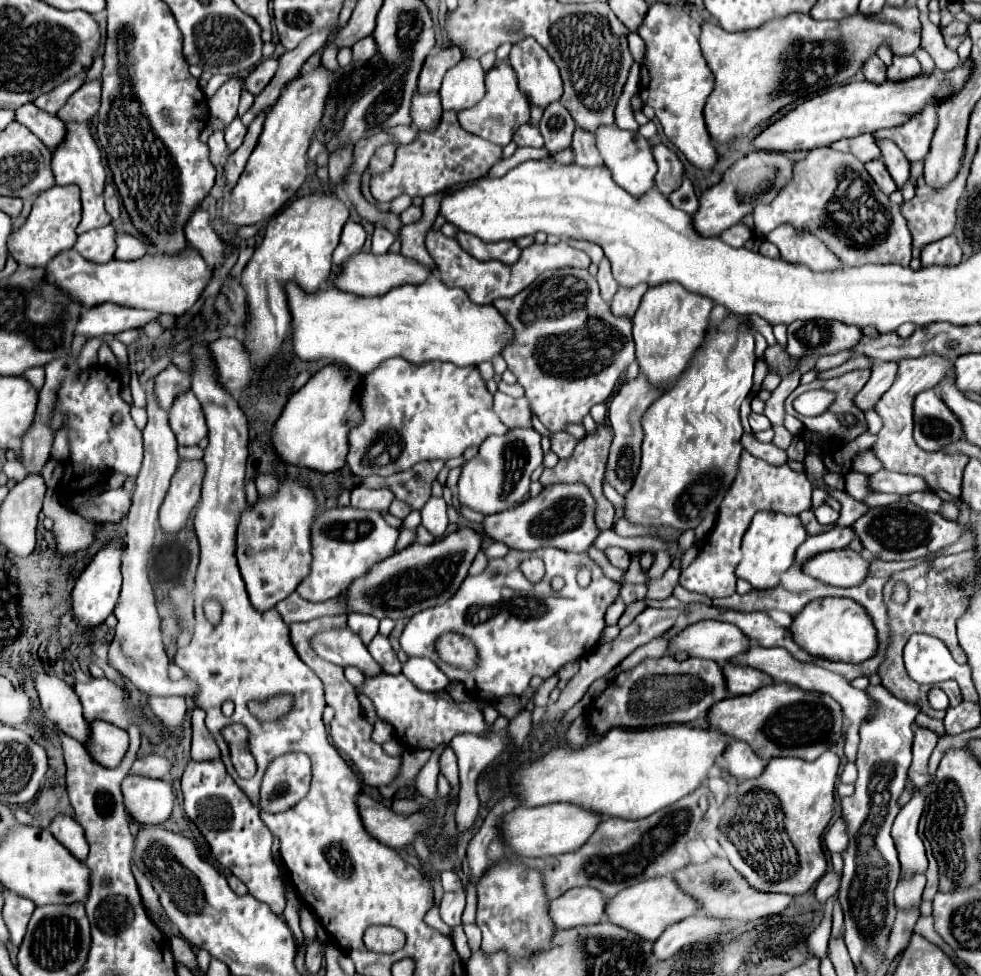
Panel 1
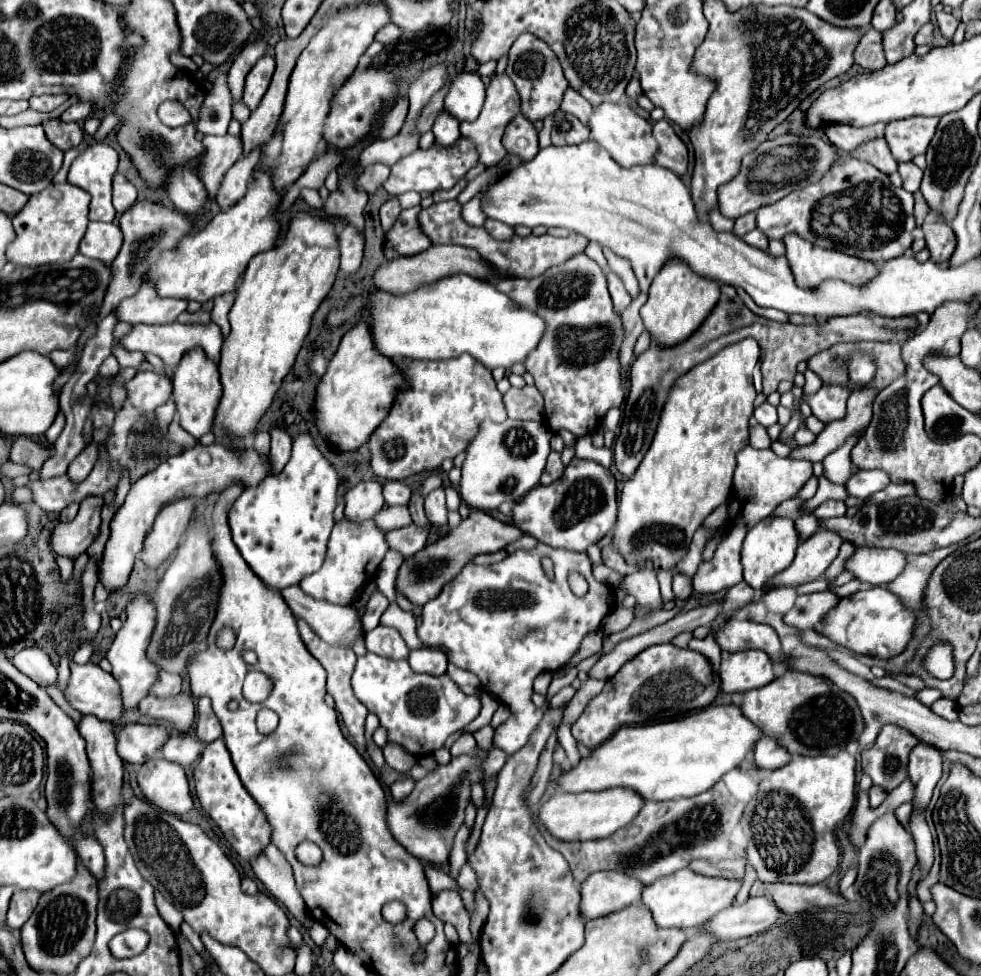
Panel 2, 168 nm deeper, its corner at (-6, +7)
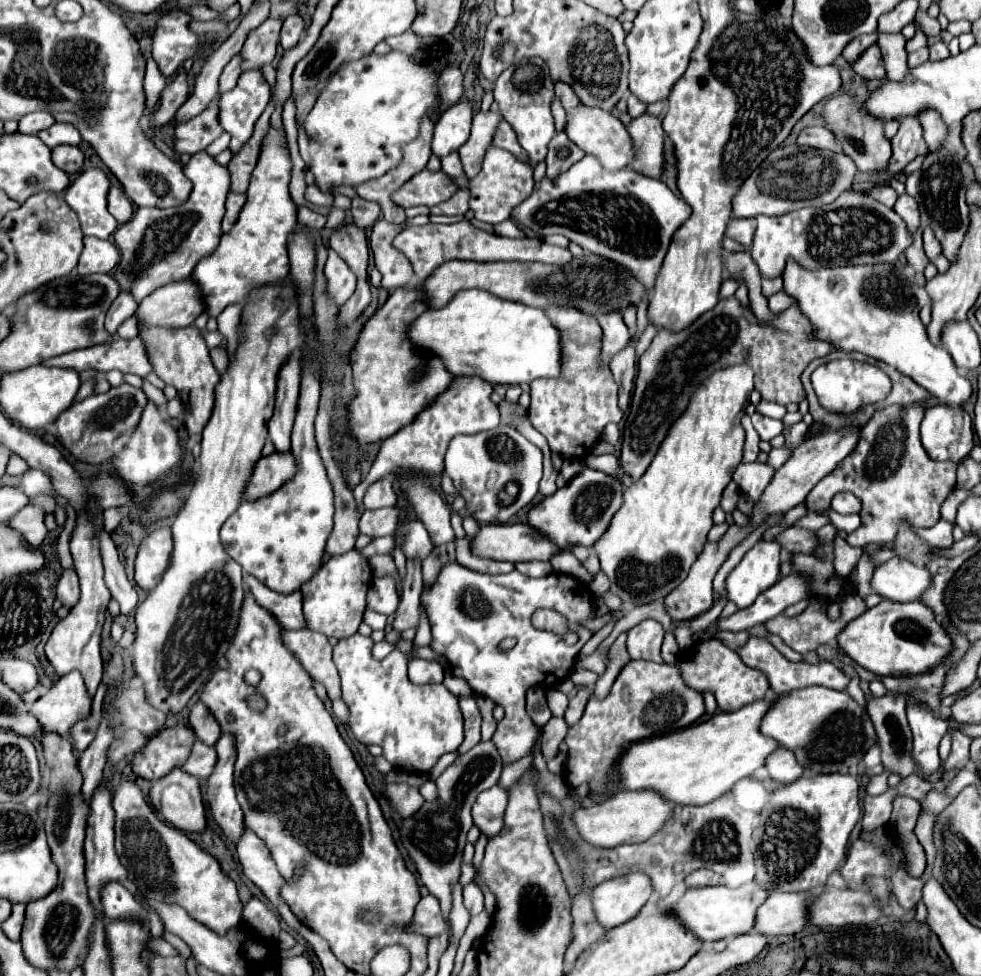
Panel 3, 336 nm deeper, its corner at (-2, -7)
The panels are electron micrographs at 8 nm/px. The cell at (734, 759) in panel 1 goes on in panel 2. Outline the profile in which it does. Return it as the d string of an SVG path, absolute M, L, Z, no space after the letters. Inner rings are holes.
M760 737L754 749L754 761L760 769L778 769L784 763L788 763L792 757L790 753L776 743L772 737Z

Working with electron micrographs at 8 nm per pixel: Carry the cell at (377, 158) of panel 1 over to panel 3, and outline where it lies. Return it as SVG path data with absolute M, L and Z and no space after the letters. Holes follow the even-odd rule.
M362 197L352 199L352 209L350 211L352 211L352 217L354 217L356 225L362 227L362 229L372 225L380 217L380 205L376 201L366 201Z

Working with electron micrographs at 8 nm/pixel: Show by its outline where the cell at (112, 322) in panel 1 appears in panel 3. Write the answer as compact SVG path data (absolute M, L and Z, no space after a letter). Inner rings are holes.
M174 281L148 295L136 309L136 319L142 327L180 329L194 323L204 311L198 287L190 281Z

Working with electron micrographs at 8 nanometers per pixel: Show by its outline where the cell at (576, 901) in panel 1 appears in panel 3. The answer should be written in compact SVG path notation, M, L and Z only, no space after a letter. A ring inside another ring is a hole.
M632 873L620 879L608 879L592 889L592 907L598 923L606 929L632 919L652 895L646 875Z

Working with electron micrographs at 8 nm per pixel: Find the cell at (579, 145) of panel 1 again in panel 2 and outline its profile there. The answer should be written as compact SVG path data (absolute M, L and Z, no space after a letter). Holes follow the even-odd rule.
M572 87L566 89L560 109L570 113L570 115L576 115L584 125L588 125L588 117L592 113L592 105L588 105L588 101L584 101L584 97L580 97L580 93L576 93Z

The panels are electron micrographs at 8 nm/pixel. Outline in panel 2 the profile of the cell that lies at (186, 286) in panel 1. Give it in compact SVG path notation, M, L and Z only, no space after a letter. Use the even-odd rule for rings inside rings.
M258 165L248 193L228 211L220 211L202 231L188 235L180 241L178 249L166 251L150 269L148 279L156 283L160 297L178 297L186 301L208 301L224 293L236 291L240 275L246 271L248 261L260 251L274 247L280 223L276 219L278 205L286 191L276 191L268 169Z

